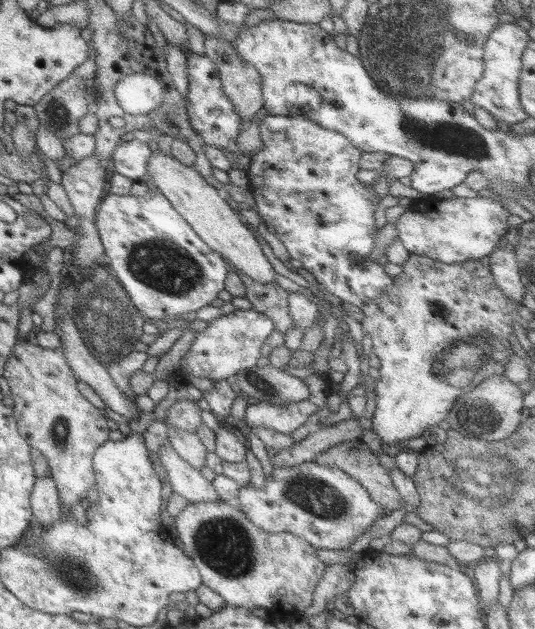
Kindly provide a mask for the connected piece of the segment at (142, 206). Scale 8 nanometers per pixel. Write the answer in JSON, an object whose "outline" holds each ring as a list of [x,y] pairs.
{"outline":[[[149,186],[147,192],[139,196],[104,194],[96,207],[94,224],[104,251],[102,262],[146,321],[170,320],[197,312],[200,307],[209,306],[223,290],[227,265],[219,255],[209,251],[157,188]]]}

